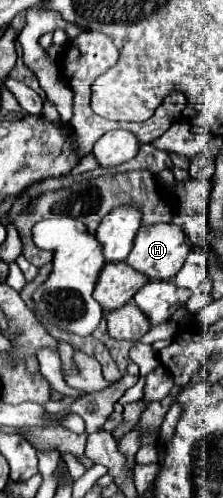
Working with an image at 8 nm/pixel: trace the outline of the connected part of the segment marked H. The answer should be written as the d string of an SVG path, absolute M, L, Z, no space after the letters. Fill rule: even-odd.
M173 223L149 225L149 227L141 227L137 231L133 249L127 257L127 265L131 265L139 273L145 273L153 281L171 281L183 267L187 253L189 253L189 243L187 243L185 233L181 231L181 227L177 227Z

